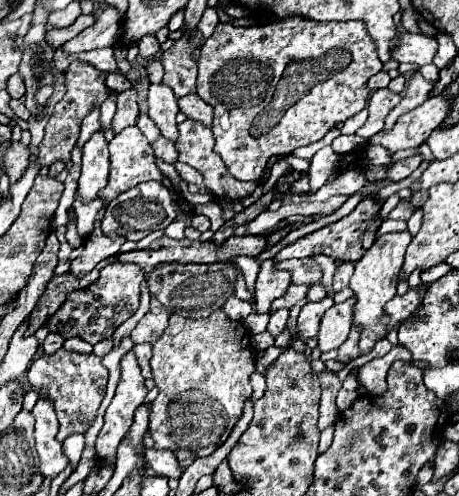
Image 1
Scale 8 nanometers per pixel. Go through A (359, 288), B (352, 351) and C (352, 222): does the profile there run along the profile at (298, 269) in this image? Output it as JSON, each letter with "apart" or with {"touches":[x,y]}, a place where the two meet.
{"A":"apart","B":"apart","C":{"touches":[294,258]}}

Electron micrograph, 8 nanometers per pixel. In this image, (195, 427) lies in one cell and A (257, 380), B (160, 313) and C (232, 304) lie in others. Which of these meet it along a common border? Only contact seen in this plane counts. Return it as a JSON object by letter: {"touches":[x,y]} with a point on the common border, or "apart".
{"A":{"touches":[251,385]},"B":{"touches":[164,329]},"C":{"touches":[230,318]}}

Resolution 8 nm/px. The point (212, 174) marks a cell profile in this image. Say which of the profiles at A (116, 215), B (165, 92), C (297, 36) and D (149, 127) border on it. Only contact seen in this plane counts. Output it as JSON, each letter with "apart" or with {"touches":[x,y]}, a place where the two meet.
{"A":"apart","B":{"touches":[177,133]},"C":{"touches":[224,162]},"D":"apart"}

